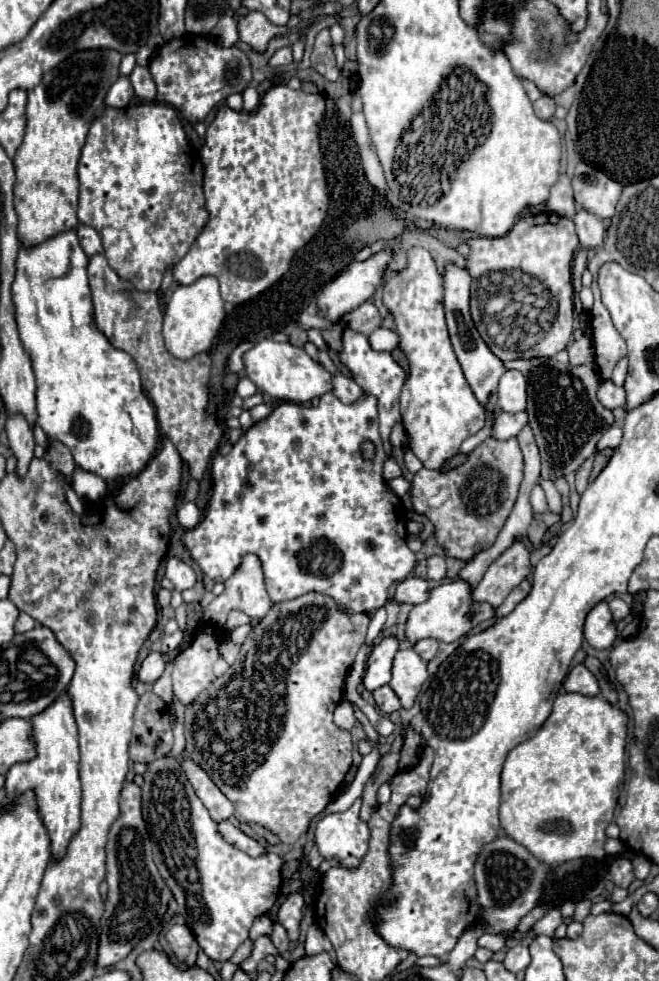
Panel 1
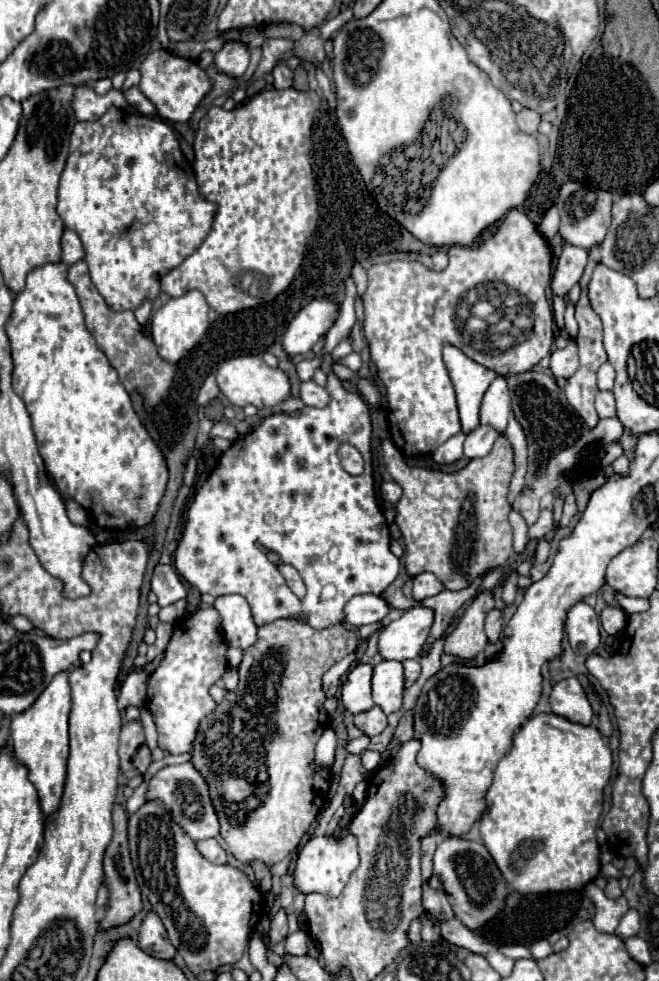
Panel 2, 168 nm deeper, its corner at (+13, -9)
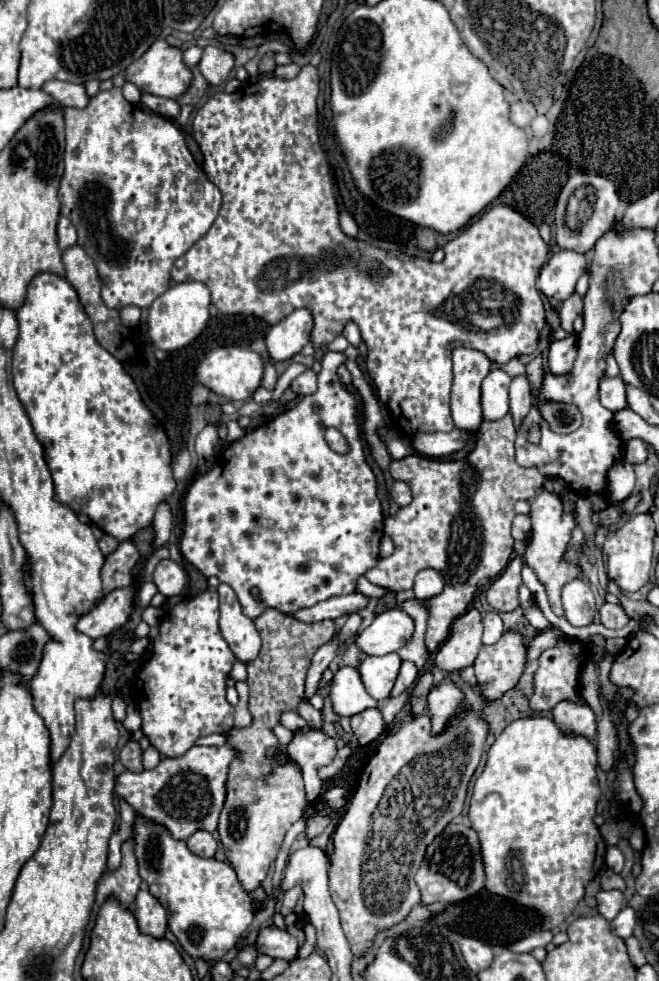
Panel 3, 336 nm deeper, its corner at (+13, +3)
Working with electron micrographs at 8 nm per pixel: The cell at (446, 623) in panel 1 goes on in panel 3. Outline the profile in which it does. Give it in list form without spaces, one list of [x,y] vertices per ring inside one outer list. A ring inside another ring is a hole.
[[[386,610],[354,636],[354,644],[368,656],[384,656],[404,646],[414,632],[412,618],[402,610]]]

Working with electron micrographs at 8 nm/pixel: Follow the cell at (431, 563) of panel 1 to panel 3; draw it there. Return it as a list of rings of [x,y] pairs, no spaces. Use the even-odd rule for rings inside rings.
[[[422,570],[416,574],[416,580],[414,580],[414,594],[416,598],[420,600],[426,600],[426,598],[434,598],[442,592],[444,588],[444,580],[438,572],[434,570]]]

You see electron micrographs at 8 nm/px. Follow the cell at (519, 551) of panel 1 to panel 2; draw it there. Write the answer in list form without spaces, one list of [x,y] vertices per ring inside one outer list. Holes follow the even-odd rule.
[[[492,590],[480,592],[472,600],[472,604],[464,610],[458,624],[448,632],[444,652],[464,662],[474,658],[488,642],[484,634],[484,618],[492,608],[494,608],[494,592]]]

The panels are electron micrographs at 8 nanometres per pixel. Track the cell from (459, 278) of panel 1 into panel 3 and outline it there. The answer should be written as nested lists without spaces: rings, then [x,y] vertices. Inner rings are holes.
[[[470,348],[454,350],[454,382],[450,392],[452,420],[458,430],[478,430],[482,424],[480,384],[490,372],[490,360]]]

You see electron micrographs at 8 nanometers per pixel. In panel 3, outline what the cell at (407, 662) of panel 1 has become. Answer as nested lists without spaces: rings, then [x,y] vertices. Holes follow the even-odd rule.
[[[396,652],[392,654],[384,654],[384,656],[368,656],[362,660],[362,664],[358,666],[360,670],[360,678],[364,682],[364,688],[368,690],[368,694],[382,702],[388,698],[398,670],[400,670],[402,660],[398,658]]]

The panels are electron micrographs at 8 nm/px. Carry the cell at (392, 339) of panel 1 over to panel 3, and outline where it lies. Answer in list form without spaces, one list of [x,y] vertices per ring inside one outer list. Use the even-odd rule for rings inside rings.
[[[328,352],[322,360],[322,372],[324,376],[318,376],[318,390],[310,396],[304,396],[294,408],[290,408],[288,412],[280,414],[278,418],[274,418],[272,422],[266,422],[262,426],[258,426],[256,430],[248,432],[246,436],[242,436],[240,440],[236,440],[234,444],[230,444],[224,452],[220,462],[206,474],[200,476],[188,490],[186,500],[184,500],[184,514],[186,514],[186,522],[184,522],[184,534],[180,540],[180,552],[184,556],[184,560],[188,560],[192,566],[196,566],[206,578],[216,576],[220,582],[228,584],[234,588],[234,592],[240,598],[242,604],[242,612],[248,618],[258,618],[266,608],[276,608],[284,614],[296,612],[300,608],[308,608],[314,606],[318,602],[324,602],[332,596],[340,596],[340,594],[352,594],[356,590],[356,580],[360,576],[366,574],[366,570],[370,570],[376,562],[378,562],[378,544],[382,538],[382,530],[384,530],[384,516],[382,516],[382,506],[380,500],[376,496],[376,478],[374,472],[370,470],[370,466],[366,464],[364,458],[364,442],[360,436],[360,426],[356,420],[356,408],[358,408],[358,400],[354,398],[354,394],[346,392],[346,388],[342,386],[342,382],[336,376],[336,368],[344,362],[344,354],[338,352]],[[312,404],[320,404],[320,412],[312,410]],[[326,428],[338,428],[346,442],[348,442],[348,452],[346,454],[338,454],[334,450],[328,448],[326,440],[324,440],[324,432]],[[258,586],[260,588],[260,602],[250,594],[250,588]]]

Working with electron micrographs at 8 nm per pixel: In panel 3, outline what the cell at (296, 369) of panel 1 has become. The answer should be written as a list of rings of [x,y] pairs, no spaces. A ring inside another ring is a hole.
[[[218,346],[204,354],[196,366],[196,382],[228,400],[248,400],[262,384],[264,366],[256,352],[242,346]]]

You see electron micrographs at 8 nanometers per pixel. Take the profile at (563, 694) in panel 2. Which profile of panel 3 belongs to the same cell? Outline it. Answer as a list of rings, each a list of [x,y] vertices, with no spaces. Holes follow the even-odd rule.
[[[560,702],[554,712],[554,722],[564,736],[584,736],[590,742],[596,738],[596,722],[590,706],[578,706],[574,702]]]

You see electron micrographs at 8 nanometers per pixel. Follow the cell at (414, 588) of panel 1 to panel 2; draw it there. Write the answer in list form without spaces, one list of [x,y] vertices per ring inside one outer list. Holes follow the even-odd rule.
[[[360,594],[360,596],[352,598],[344,608],[346,622],[352,626],[380,622],[388,616],[390,610],[392,610],[392,606],[382,596],[374,596],[374,594]]]

